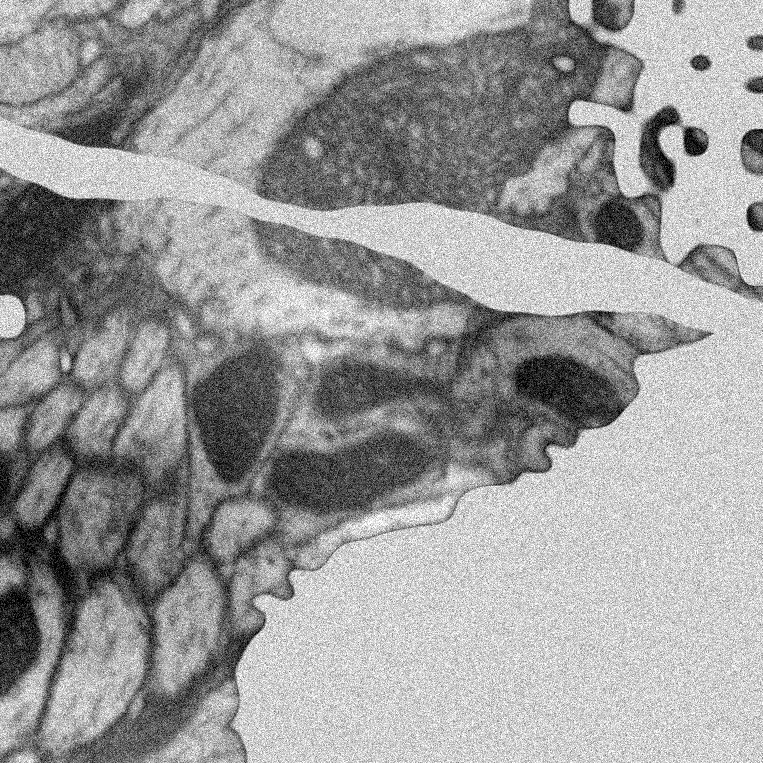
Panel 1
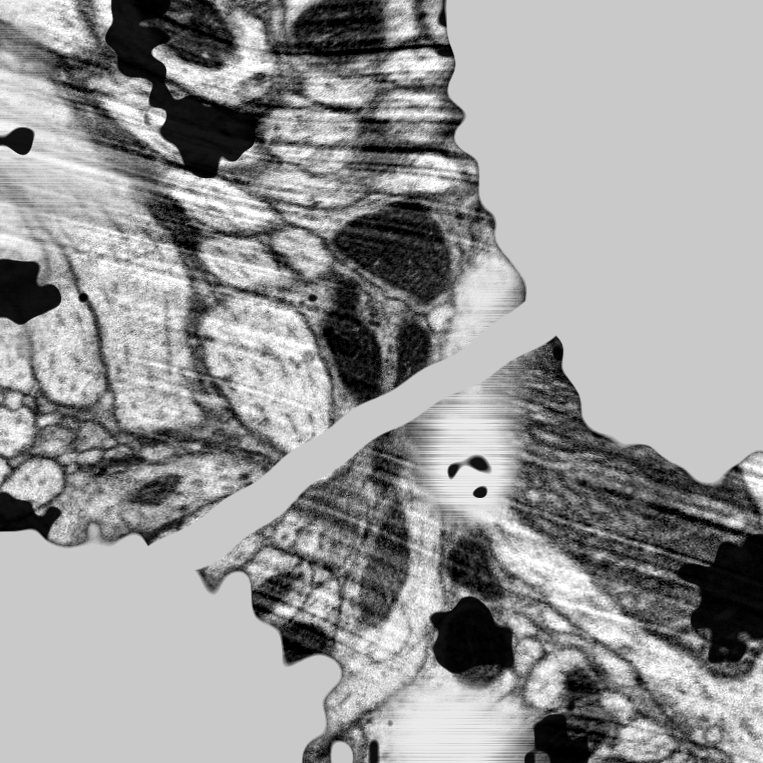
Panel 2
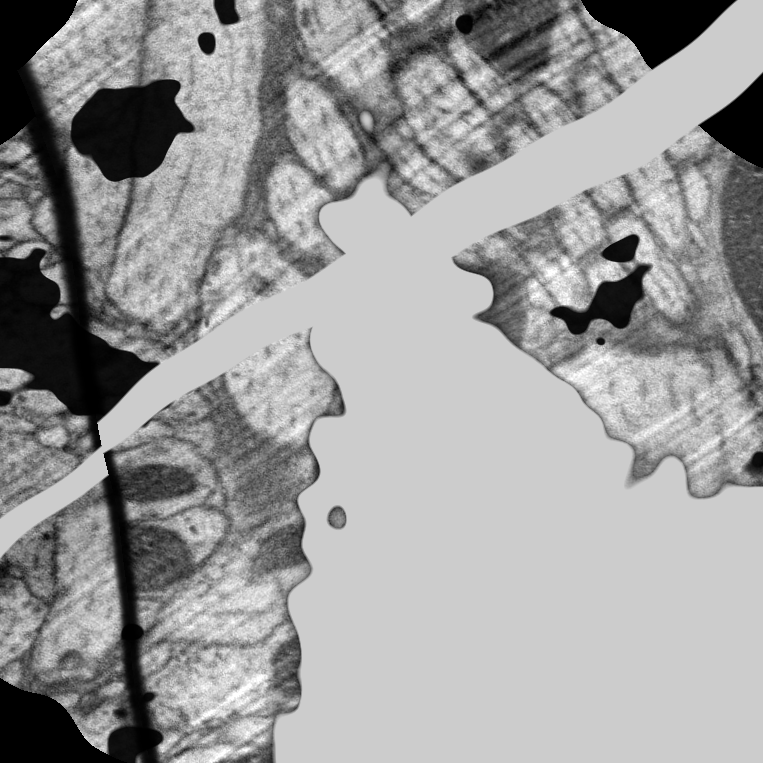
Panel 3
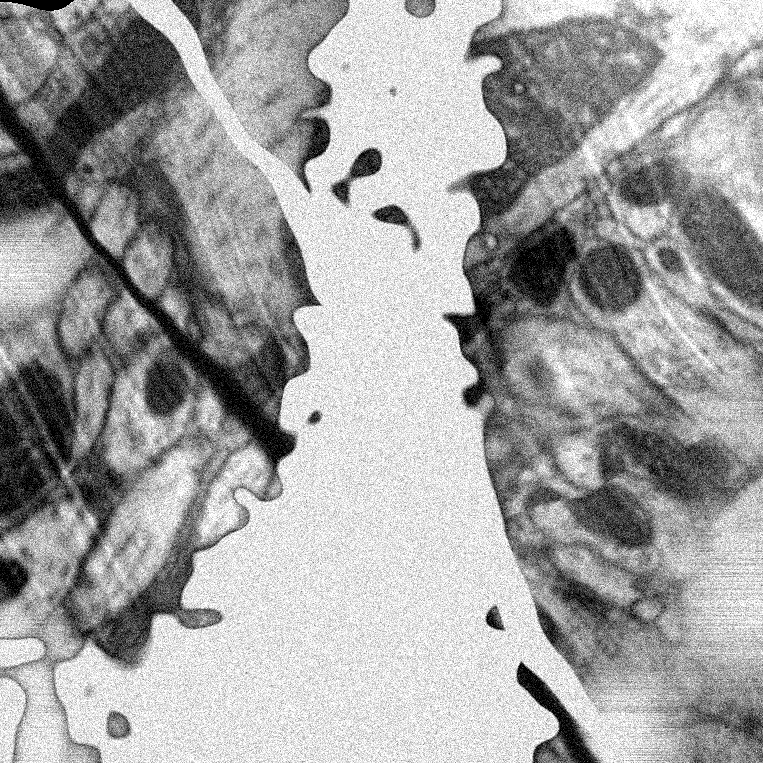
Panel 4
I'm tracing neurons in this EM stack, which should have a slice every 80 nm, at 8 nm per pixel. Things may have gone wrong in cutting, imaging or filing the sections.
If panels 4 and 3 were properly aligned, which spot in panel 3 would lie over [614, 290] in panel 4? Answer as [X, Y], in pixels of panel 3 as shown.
[285, 664]

